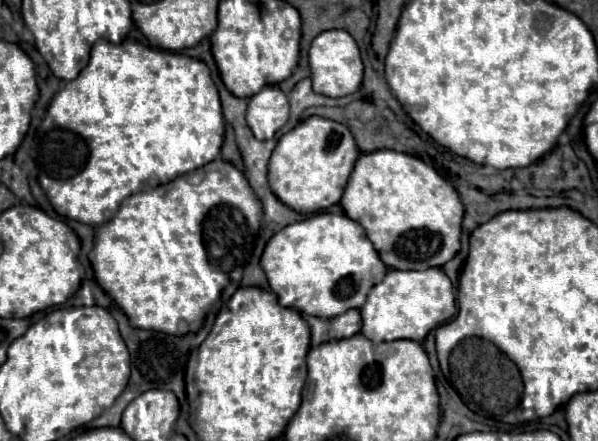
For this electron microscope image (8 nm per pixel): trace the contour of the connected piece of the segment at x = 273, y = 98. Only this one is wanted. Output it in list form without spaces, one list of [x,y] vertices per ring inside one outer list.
[[[266,86],[248,98],[246,122],[258,140],[270,140],[288,120],[288,98],[278,86]]]

